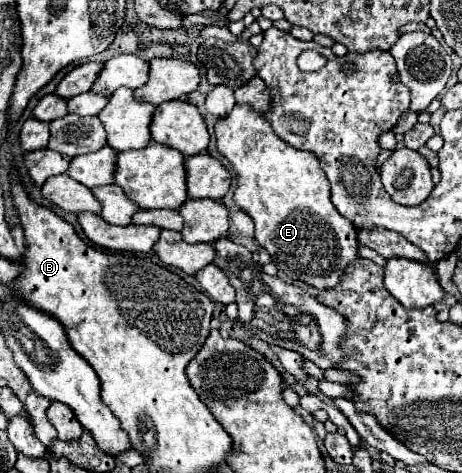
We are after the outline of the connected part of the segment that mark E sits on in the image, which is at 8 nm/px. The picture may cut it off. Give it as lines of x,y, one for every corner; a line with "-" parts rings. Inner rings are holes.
235,104
235,108
217,120
215,124
217,148
231,162
237,172
237,190
233,194
235,204
245,210
255,222
255,240
271,254
273,264
291,280
301,280
305,284
315,286
317,290
327,290
337,286
343,270
357,260
357,232
355,226
341,216
331,204
329,182
325,172
321,170
313,152
297,150
283,142
267,122
261,112
251,110
251,106

